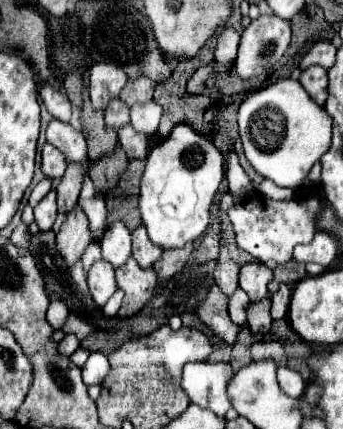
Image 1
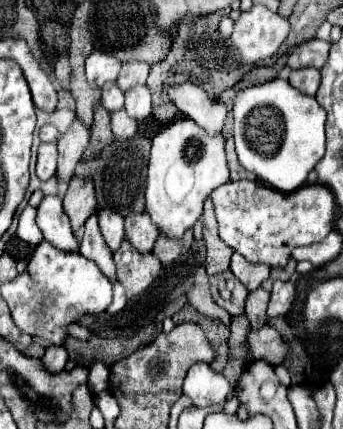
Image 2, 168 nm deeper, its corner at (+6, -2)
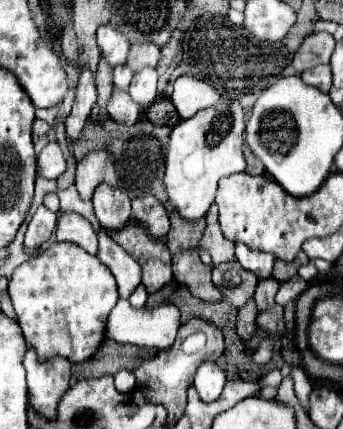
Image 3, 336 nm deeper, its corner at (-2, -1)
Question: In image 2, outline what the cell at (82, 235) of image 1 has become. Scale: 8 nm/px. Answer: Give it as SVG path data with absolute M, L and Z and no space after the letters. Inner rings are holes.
M74 177L70 181L70 187L64 197L64 213L68 215L74 233L78 233L78 229L84 225L84 221L90 217L92 209L96 209L92 181L80 181Z

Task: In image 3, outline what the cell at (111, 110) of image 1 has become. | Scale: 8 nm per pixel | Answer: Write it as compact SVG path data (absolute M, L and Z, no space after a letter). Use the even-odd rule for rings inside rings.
M116 66L114 68L114 86L128 90L128 84L132 80L132 70L128 66Z

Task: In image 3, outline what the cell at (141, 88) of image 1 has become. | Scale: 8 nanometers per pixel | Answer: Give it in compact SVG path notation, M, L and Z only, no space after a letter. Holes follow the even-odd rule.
M132 44L128 54L128 66L132 72L140 72L140 68L156 68L160 60L160 48L156 44Z

